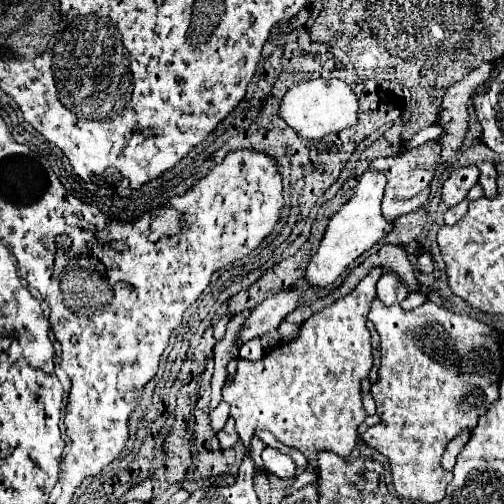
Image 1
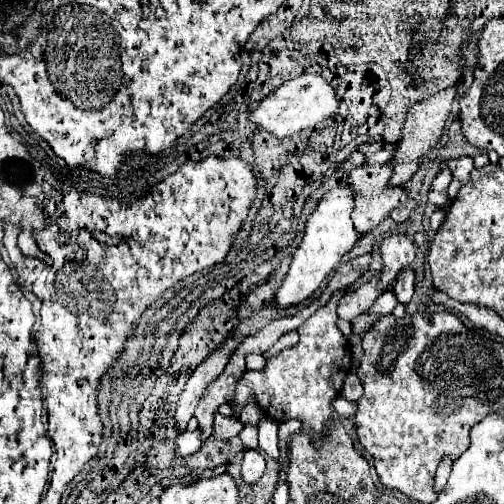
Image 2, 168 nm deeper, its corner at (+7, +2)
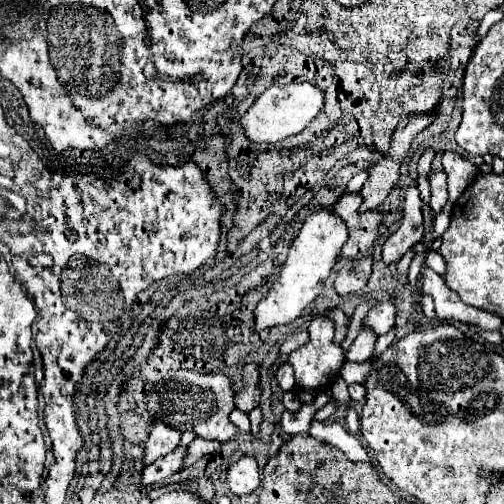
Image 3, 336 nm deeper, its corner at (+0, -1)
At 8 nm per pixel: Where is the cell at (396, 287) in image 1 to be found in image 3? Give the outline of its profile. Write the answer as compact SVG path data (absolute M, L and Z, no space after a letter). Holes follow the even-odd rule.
M362 327L360 333L358 333L358 337L350 345L350 349L346 351L346 359L348 361L358 361L358 363L368 361L374 355L376 339L378 339L378 335L374 333L372 327Z

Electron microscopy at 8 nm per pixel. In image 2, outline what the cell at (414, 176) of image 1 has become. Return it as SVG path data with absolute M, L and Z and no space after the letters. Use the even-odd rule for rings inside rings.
M375 164L359 166L347 176L347 186L353 186L355 208L351 212L357 234L371 232L393 208L401 206L407 200L407 194L401 186L387 188L393 166Z

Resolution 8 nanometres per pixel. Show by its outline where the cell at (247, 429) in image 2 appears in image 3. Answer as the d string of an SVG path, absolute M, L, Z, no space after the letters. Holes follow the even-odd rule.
M260 407L252 409L252 411L248 413L248 417L250 423L252 423L252 435L254 435L254 437L258 437L258 433L260 433L260 427L262 427L262 421L264 421L264 415L262 415L262 409L260 409Z

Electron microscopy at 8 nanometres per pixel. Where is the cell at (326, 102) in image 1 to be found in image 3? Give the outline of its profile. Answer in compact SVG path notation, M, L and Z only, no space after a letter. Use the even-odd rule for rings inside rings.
M308 81L284 85L284 87L272 85L242 115L240 123L242 123L250 141L254 141L254 143L276 143L276 141L282 141L282 139L296 135L302 129L306 129L322 109L324 109L324 93Z

